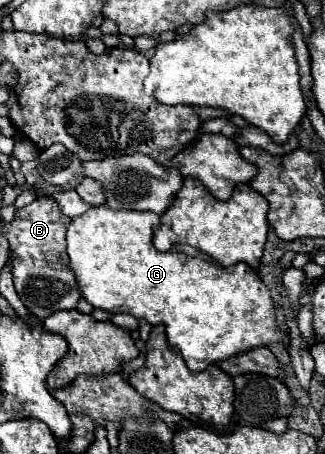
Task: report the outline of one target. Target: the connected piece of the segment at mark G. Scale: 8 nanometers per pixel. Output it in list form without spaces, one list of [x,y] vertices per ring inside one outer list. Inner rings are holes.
[[[106,204],[90,206],[88,212],[72,220],[68,226],[70,270],[74,272],[80,294],[88,304],[112,314],[124,312],[132,314],[134,318],[144,318],[152,326],[164,324],[170,346],[180,350],[186,366],[192,372],[200,372],[222,358],[230,358],[230,354],[238,354],[236,350],[250,350],[250,346],[266,346],[288,338],[276,326],[274,304],[268,288],[250,266],[234,264],[224,268],[198,256],[158,252],[152,244],[154,228],[158,224],[160,216],[154,212],[112,210]]]

